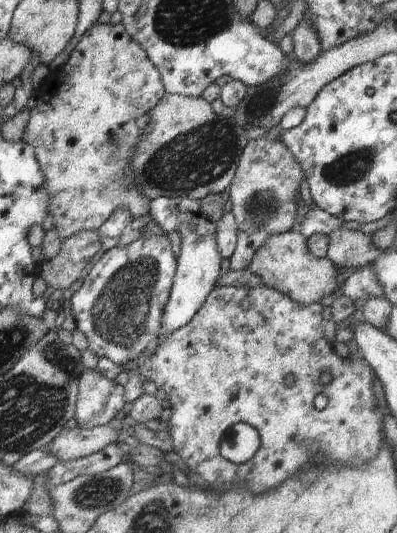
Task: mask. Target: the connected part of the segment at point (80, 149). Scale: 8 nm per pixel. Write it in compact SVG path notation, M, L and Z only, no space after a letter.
M122 23L95 24L82 35L68 61L52 77L58 77L58 81L44 81L40 89L42 95L31 101L23 138L24 143L34 149L36 163L44 175L42 189L48 195L47 225L56 229L64 240L80 231L97 231L118 207L128 209L133 220L149 213L151 200L140 193L132 177L132 157L165 90L158 69L144 49L129 37Z

